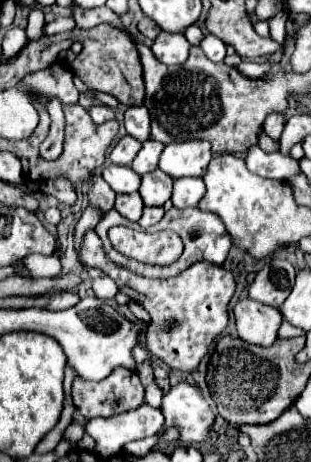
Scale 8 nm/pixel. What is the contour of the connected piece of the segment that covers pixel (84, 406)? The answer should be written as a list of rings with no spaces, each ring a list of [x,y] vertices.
[[[114,370],[100,382],[84,382],[82,378],[74,378],[72,400],[84,418],[108,418],[142,406],[144,386],[136,372]]]

